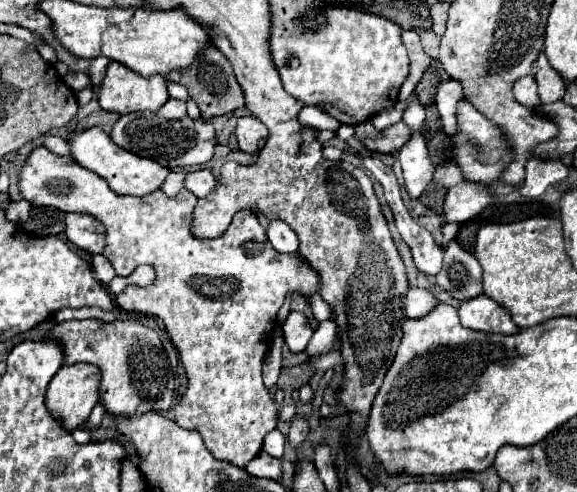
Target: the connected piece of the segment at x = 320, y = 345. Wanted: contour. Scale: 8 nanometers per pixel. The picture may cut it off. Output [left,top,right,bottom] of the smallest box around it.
[306,321,336,355]

